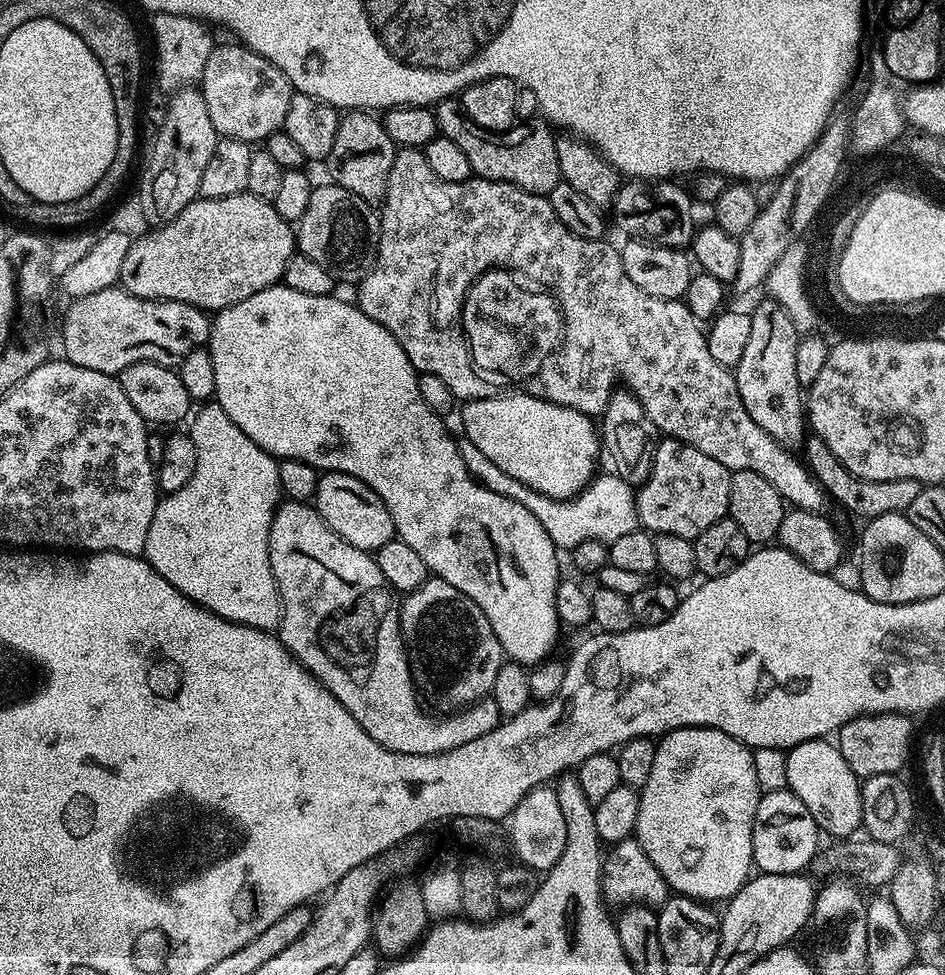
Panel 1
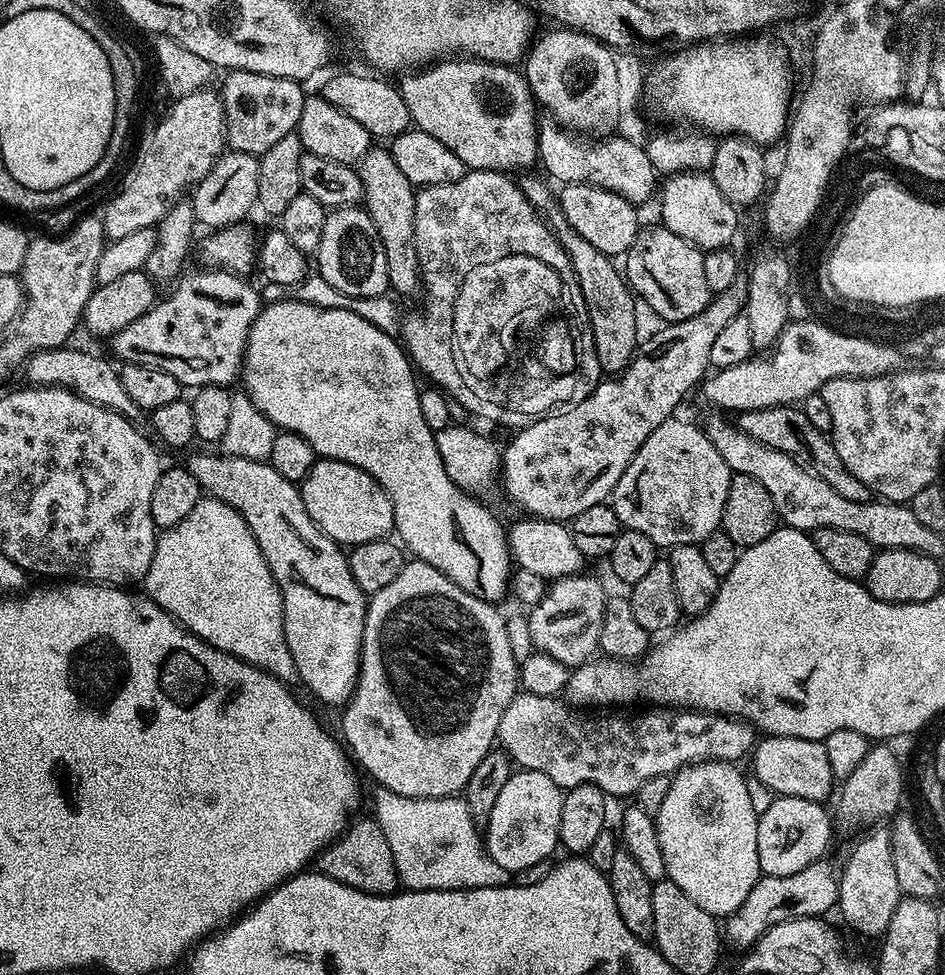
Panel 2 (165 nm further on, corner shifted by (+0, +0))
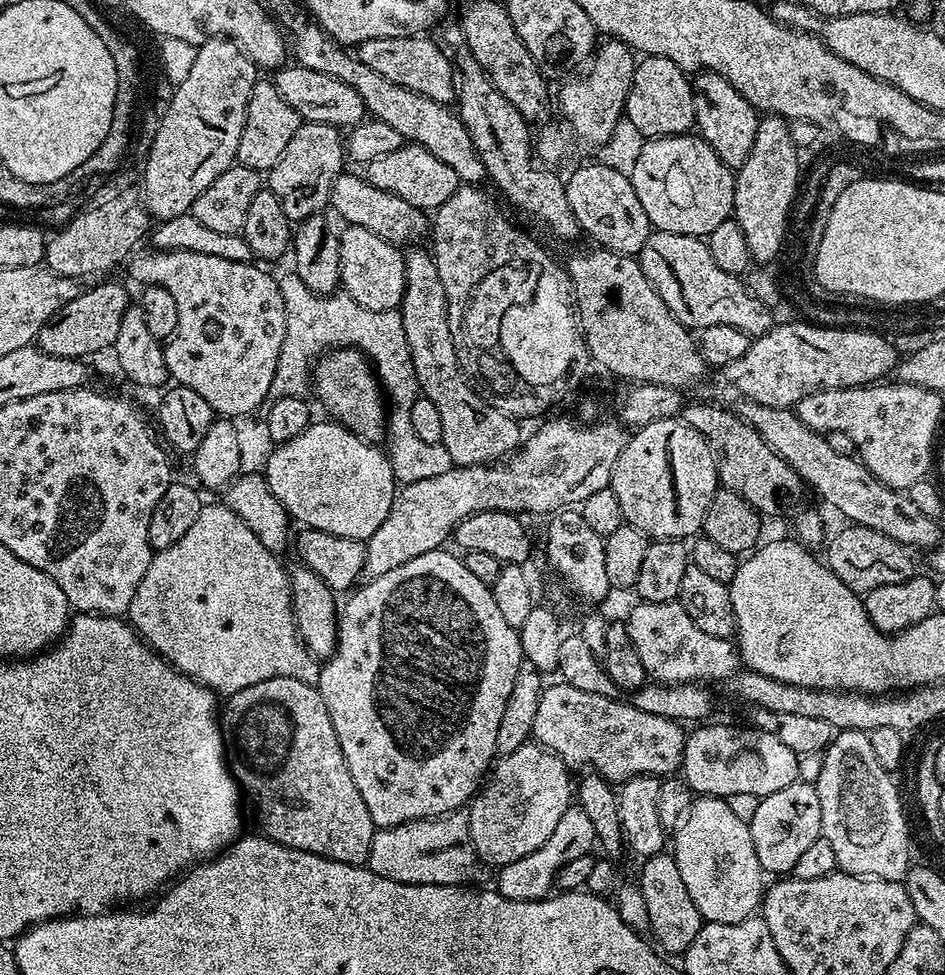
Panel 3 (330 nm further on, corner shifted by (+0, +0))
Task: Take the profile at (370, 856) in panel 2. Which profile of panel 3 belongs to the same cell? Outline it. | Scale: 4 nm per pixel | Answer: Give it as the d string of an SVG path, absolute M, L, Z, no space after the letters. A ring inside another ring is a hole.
M270 674L262 682L254 682L254 686L246 686L246 690L238 690L233 696L227 697L226 704L228 704L228 709L225 712L223 709L222 716L226 721L227 735L230 737L230 767L232 775L235 776L237 784L246 793L247 799L249 796L256 803L256 808L260 811L260 824L264 827L261 828L263 835L282 846L290 846L294 850L325 856L334 862L367 865L372 839L378 829L370 818L370 810L366 810L366 802L362 802L362 794L358 794L358 785L354 783L354 774L350 774L350 766L342 754L342 746L338 742L338 734L334 734L334 722L330 722L330 714L326 710L326 702L322 702L322 694L319 687L302 682L298 678Z

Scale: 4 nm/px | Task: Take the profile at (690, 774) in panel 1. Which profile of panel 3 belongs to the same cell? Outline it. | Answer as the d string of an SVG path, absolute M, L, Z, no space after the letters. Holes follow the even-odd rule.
M718 796L693 799L690 822L675 832L674 840L678 870L705 921L737 924L761 907L766 895L766 873L758 862L750 825L730 810L727 799Z

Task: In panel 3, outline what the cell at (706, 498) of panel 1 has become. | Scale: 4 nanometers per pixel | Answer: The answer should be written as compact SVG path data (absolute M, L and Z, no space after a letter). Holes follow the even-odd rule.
M683 419L650 422L650 426L635 429L629 435L628 444L622 454L618 454L618 462L614 462L610 487L622 505L625 524L634 526L652 540L684 540L695 537L703 529L706 510L718 491L716 463L702 434L685 424Z

